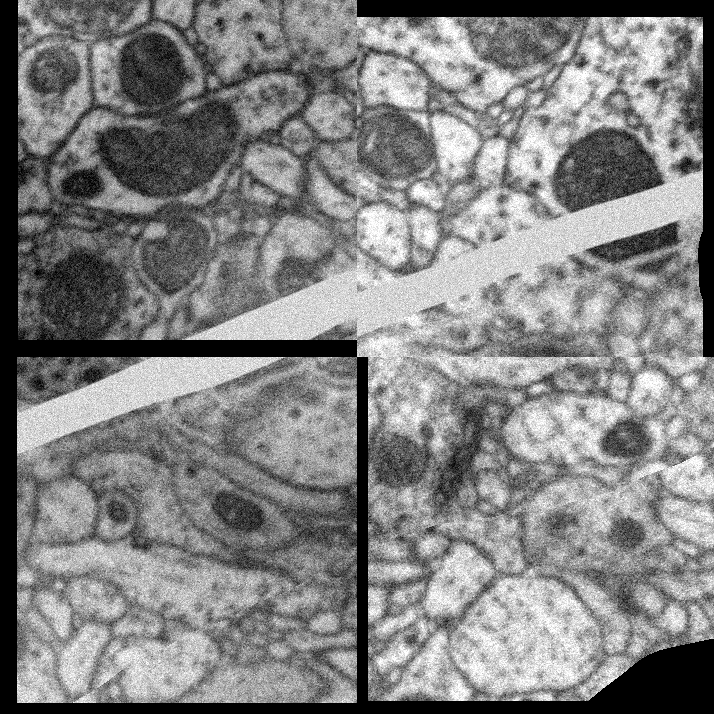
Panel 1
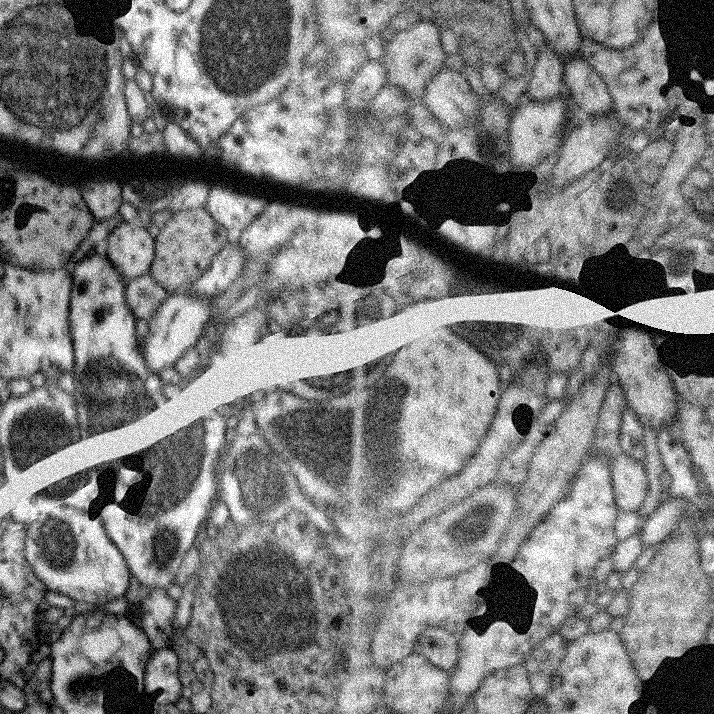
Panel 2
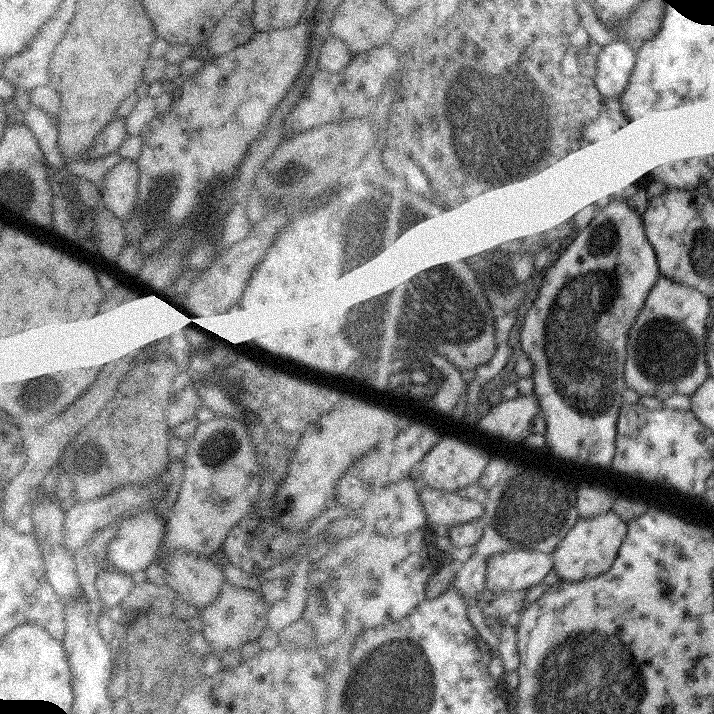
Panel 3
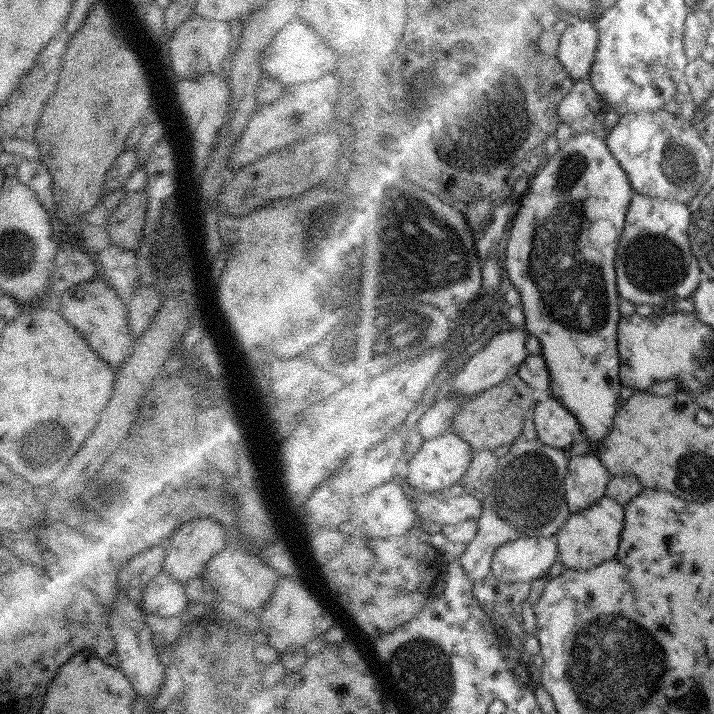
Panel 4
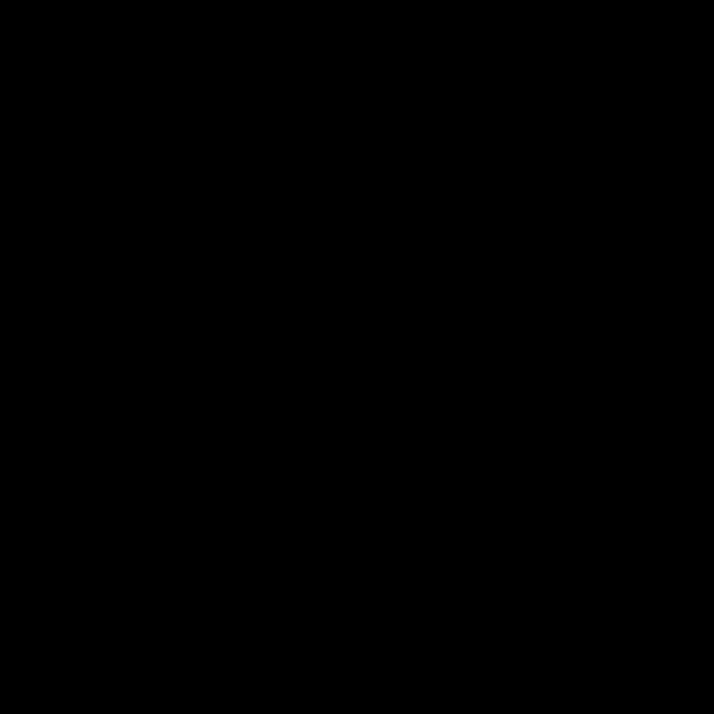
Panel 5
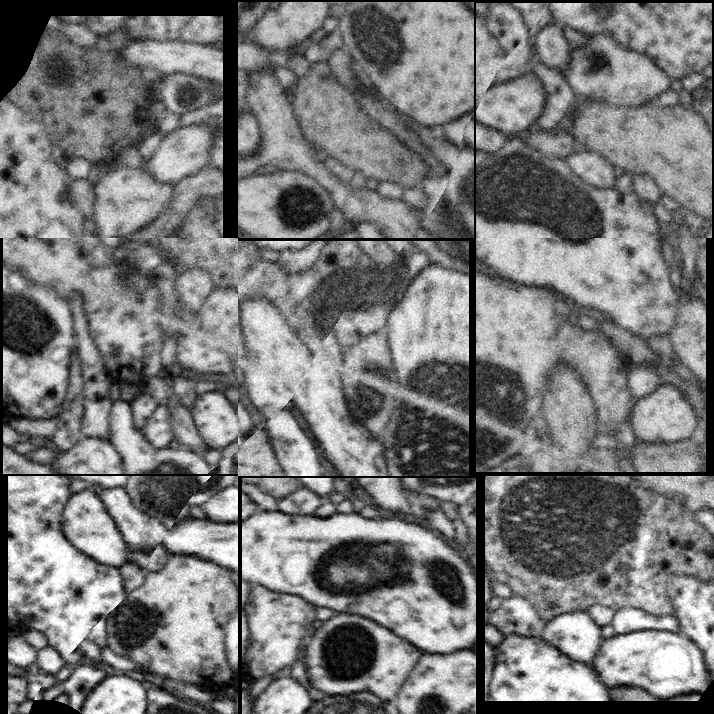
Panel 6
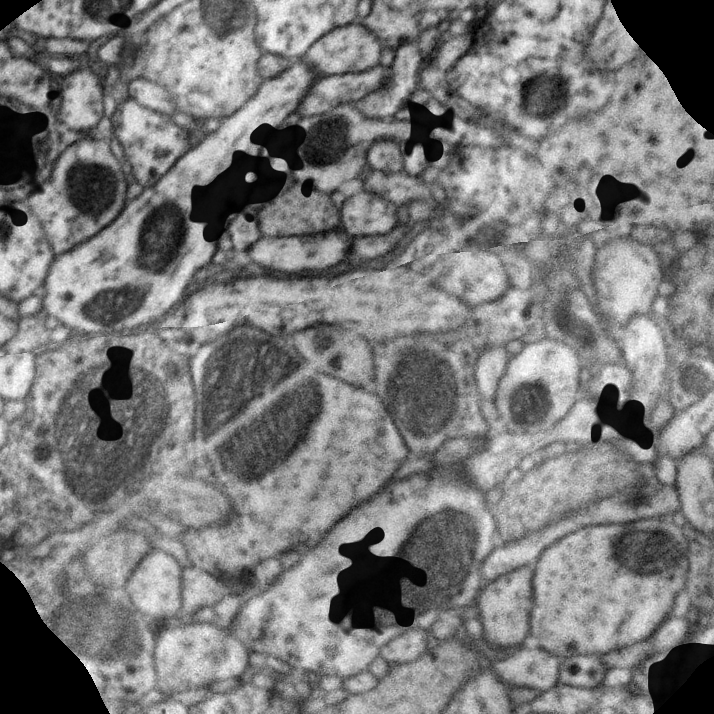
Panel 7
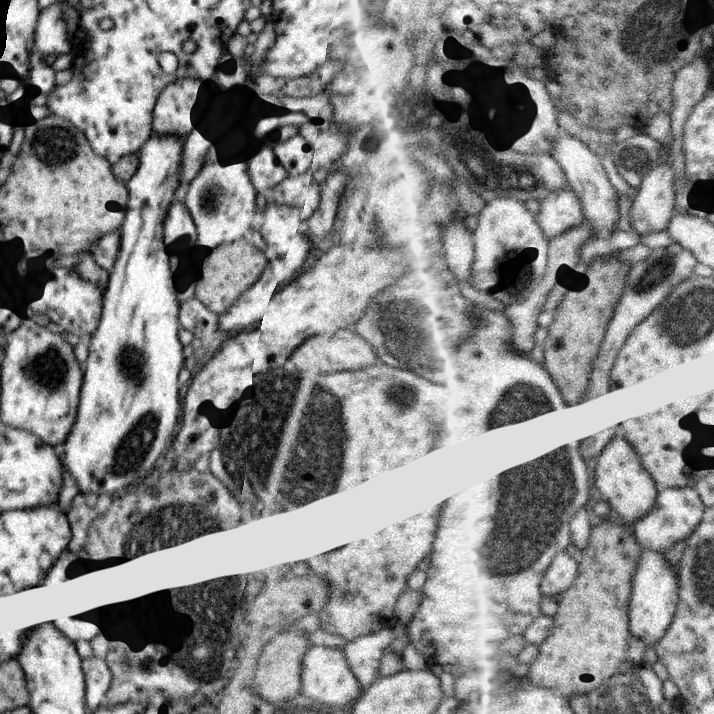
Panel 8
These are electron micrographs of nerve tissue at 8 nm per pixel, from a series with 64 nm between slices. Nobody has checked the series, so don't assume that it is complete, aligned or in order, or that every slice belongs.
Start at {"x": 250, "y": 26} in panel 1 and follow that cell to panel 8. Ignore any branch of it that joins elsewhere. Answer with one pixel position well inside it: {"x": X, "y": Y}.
{"x": 71, "y": 304}

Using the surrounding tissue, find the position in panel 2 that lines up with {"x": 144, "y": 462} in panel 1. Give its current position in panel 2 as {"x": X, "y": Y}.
{"x": 394, "y": 597}

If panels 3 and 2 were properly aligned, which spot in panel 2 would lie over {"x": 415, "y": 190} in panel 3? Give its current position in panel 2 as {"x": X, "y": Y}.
{"x": 338, "y": 520}

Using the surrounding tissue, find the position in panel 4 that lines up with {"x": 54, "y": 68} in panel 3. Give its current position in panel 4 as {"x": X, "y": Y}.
{"x": 47, "y": 124}

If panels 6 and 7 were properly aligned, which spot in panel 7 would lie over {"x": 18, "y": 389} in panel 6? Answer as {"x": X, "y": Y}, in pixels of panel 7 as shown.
{"x": 492, "y": 60}

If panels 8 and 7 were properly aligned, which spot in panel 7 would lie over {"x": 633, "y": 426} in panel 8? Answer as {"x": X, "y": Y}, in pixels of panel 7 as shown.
{"x": 546, "y": 576}

